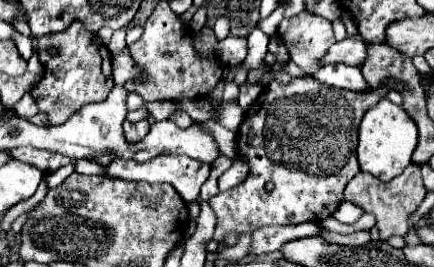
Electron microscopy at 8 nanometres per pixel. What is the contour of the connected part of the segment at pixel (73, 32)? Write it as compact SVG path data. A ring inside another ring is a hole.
M73 23L63 33L53 33L40 37L38 51L40 61L45 65L43 79L31 89L31 97L35 99L41 113L49 117L49 125L65 123L73 111L81 105L105 101L107 93L113 87L111 67L109 67L109 49L99 41L99 37L91 31L85 31L81 23ZM49 49L58 50L57 57L53 59Z

